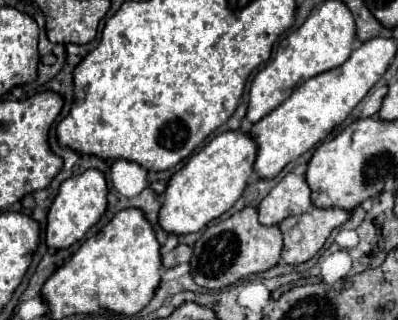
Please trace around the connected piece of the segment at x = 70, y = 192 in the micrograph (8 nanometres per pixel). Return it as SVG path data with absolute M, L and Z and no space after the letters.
M88 169L78 177L66 179L60 185L60 191L46 217L46 245L54 249L68 249L76 241L80 241L106 211L106 195L108 195L106 179L104 173L100 173L98 169Z

